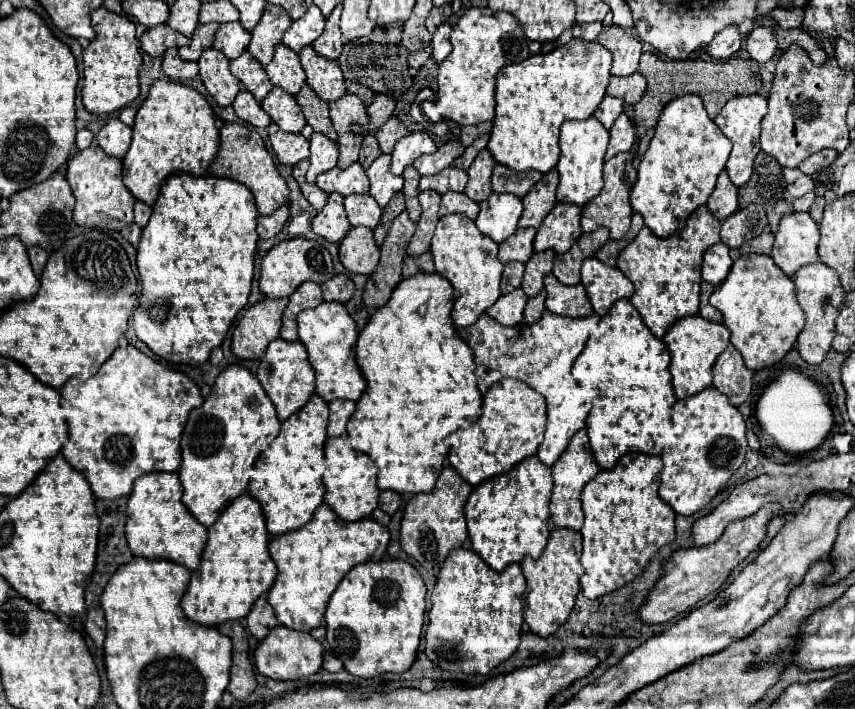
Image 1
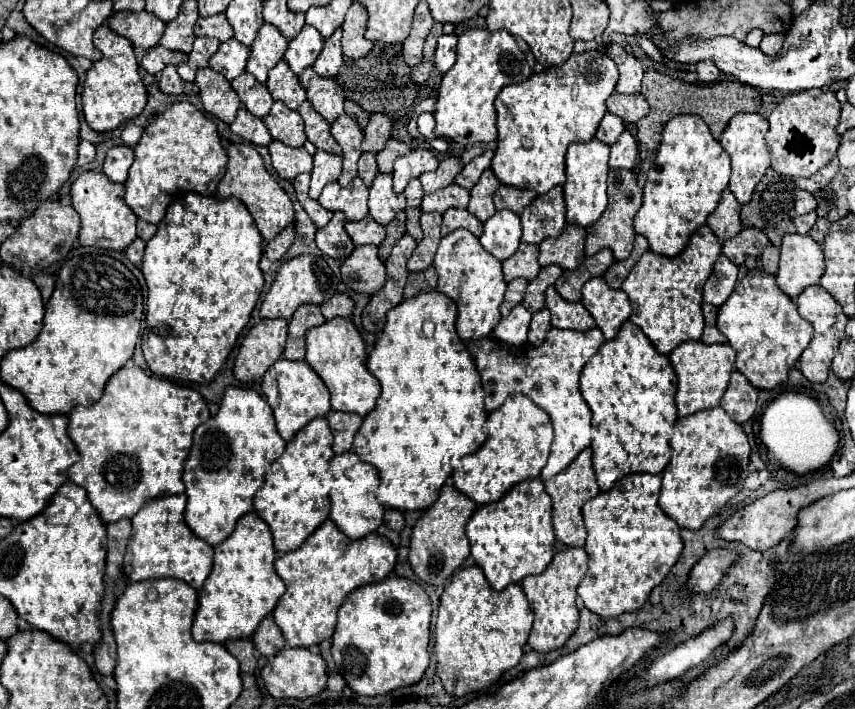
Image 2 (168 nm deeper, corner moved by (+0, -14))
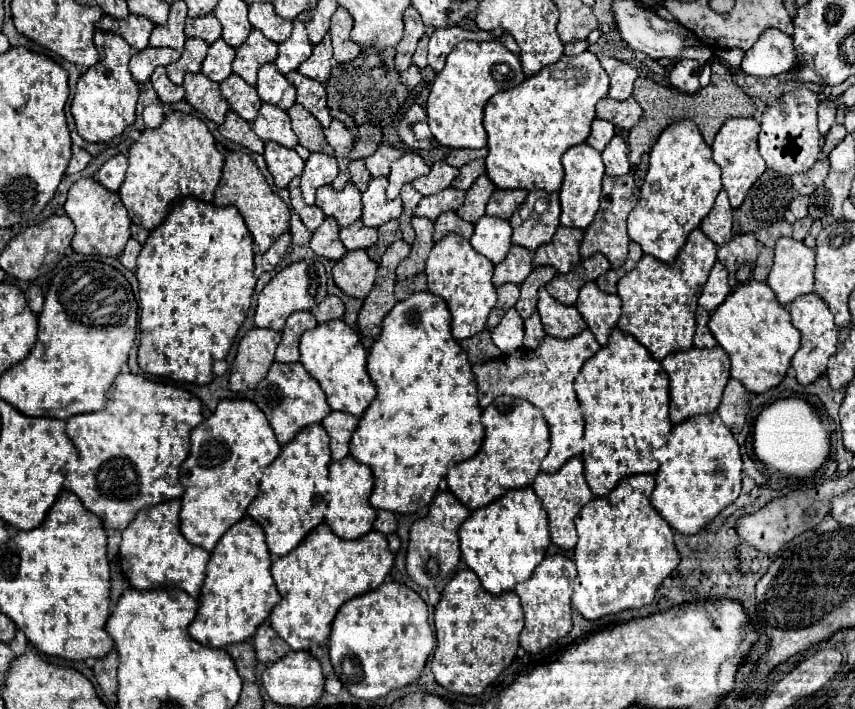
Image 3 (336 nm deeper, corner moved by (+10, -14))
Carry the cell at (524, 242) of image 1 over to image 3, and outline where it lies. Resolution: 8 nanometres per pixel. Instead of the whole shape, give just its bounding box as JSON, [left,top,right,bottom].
[494,246,534,286]

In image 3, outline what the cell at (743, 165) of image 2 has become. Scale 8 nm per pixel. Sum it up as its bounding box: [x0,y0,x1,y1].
[712,118,766,208]

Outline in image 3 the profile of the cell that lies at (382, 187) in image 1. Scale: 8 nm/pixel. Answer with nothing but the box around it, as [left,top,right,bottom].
[362,178,402,228]

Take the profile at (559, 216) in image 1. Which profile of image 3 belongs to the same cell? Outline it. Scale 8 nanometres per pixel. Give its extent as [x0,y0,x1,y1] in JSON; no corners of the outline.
[534,226,584,274]

